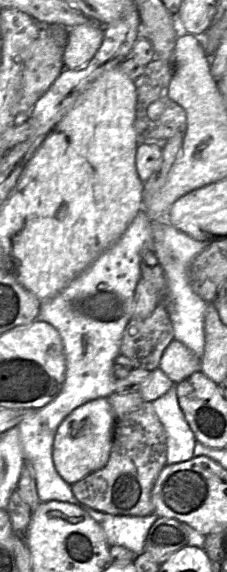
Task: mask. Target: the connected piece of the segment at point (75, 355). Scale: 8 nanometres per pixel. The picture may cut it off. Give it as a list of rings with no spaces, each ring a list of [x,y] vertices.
[[[139,211],[122,236],[102,253],[85,271],[72,280],[62,291],[42,302],[38,318],[51,324],[60,334],[66,358],[66,376],[59,395],[20,423],[19,435],[24,463],[33,467],[36,489],[41,502],[61,501],[74,504],[86,511],[99,523],[110,546],[123,546],[137,556],[145,551],[147,534],[159,518],[148,516],[111,515],[94,510],[81,503],[68,484],[57,472],[53,458],[53,442],[62,421],[75,409],[97,399],[108,398],[114,393],[113,363],[120,355],[125,327],[132,319],[133,298],[142,278],[142,253],[152,243],[152,221]]]

